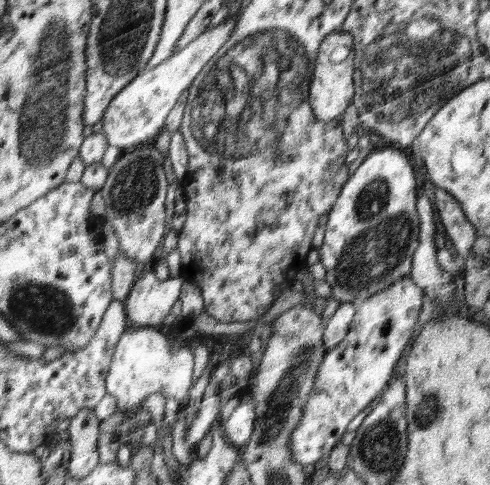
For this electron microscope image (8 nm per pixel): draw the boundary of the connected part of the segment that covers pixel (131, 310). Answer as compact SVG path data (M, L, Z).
M152 268L142 271L140 280L131 288L131 295L124 301L128 325L157 326L169 316L178 296L182 281L174 278L170 282L161 281Z

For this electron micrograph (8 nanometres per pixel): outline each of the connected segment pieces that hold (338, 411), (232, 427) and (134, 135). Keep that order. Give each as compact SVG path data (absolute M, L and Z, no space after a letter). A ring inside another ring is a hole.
M410 278L392 283L389 288L385 288L377 295L369 296L366 300L355 304L355 316L347 335L339 344L328 350L318 365L316 380L303 410L304 424L300 424L300 432L296 432L296 440L292 440L291 452L296 464L313 466L320 458L326 457L338 442L338 438L346 432L346 426L352 418L378 398L386 382L393 378L392 372L398 358L406 350L408 342L414 339L420 304L422 304L422 290Z
M252 398L240 400L228 421L222 426L226 439L236 448L244 447L254 430L255 404Z
M238 14L225 18L216 27L204 31L186 47L175 51L158 67L136 75L132 82L127 84L127 87L123 88L111 101L111 105L102 119L104 124L101 132L106 136L109 145L125 151L132 150L132 146L140 146L144 142L150 142L162 130L164 120L166 120L168 112L172 110L172 106L176 104L176 100L182 96L182 92L186 88L191 86L198 78L199 72L231 38L238 22Z

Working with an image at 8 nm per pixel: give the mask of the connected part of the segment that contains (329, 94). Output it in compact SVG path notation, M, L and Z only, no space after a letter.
M342 30L334 31L323 40L320 46L315 76L308 86L311 94L309 104L315 110L316 119L324 120L325 123L340 118L352 105L352 96L354 96L352 74L355 74L354 64L352 64L355 51L352 50L352 37Z

